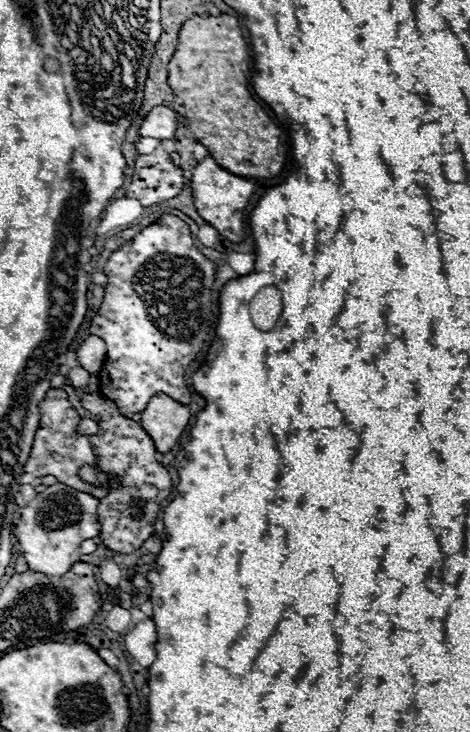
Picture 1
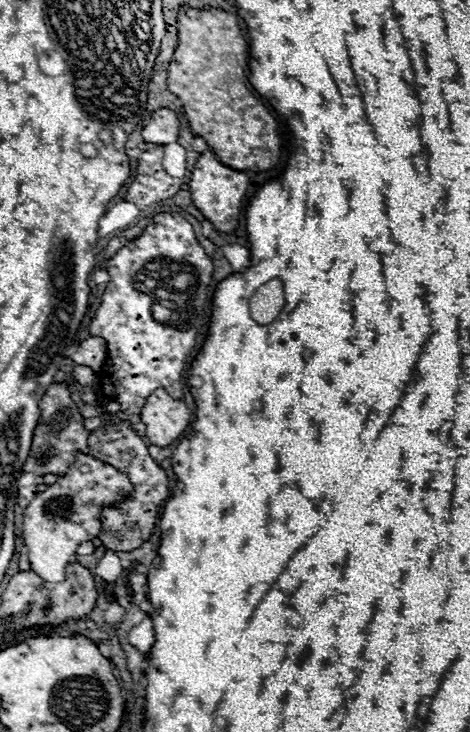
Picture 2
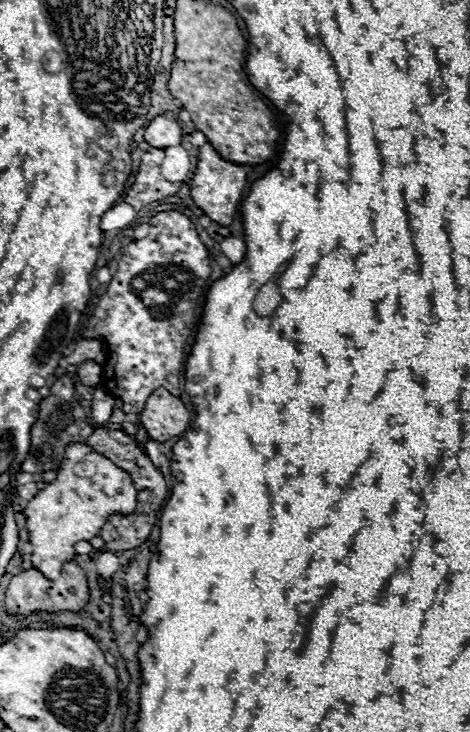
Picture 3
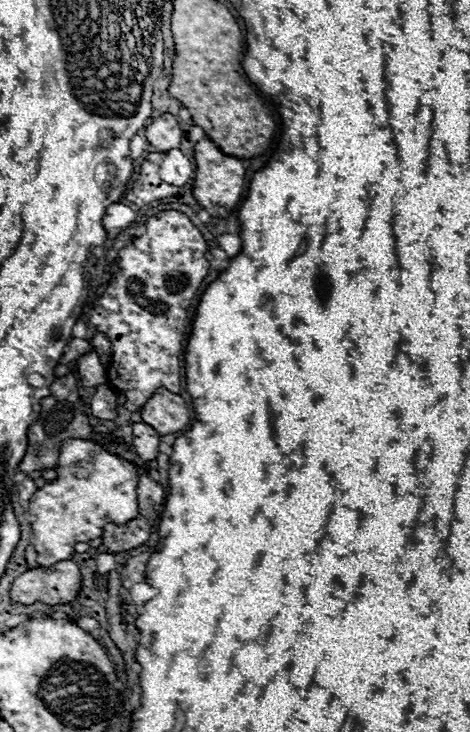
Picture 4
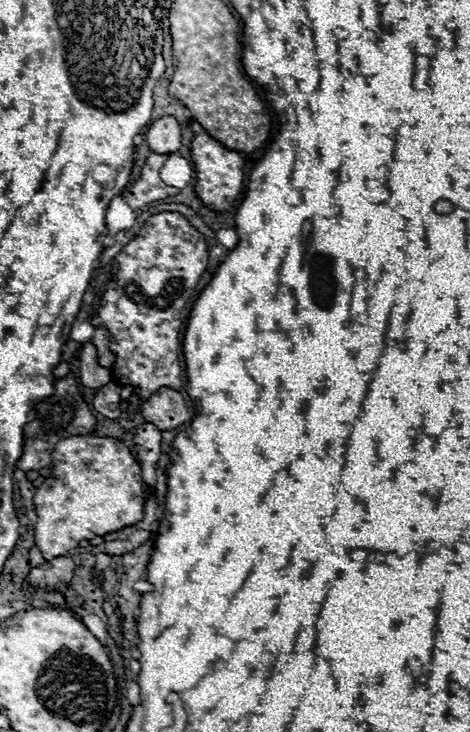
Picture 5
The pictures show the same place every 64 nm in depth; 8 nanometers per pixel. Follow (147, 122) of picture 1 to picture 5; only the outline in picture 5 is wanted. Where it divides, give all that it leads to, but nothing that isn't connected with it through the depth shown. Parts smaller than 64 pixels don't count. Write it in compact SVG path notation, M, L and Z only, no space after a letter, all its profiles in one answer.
M166 116L156 120L148 130L146 130L146 142L152 152L156 154L170 154L180 150L180 126L176 118Z

